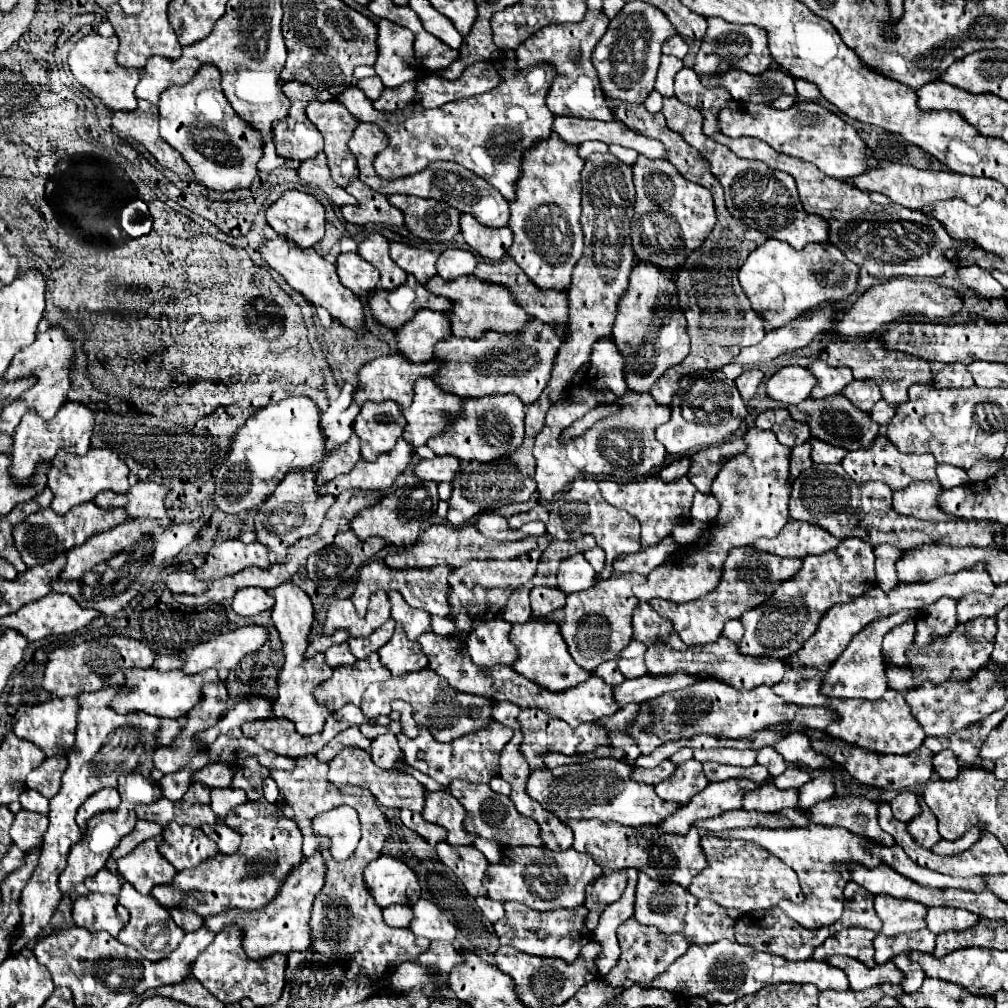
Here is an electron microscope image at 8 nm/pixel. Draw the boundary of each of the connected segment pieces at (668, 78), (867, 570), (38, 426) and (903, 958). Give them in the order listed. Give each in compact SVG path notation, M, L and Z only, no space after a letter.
M663 55L659 73L657 73L655 91L659 91L663 97L671 97L673 95L673 79L675 79L677 71L681 71L681 69L683 69L683 61L679 61L677 57Z
M857 537L841 541L833 551L805 557L799 577L783 581L775 593L775 599L759 605L759 609L751 609L751 613L743 613L741 623L745 627L745 635L739 643L739 653L785 659L799 651L801 645L815 633L819 619L829 607L853 601L871 587L875 587L873 545L859 541Z
M67 401L61 405L59 413L51 421L43 421L37 413L25 413L23 421L17 425L13 433L13 449L11 449L11 467L9 475L15 485L25 487L33 483L35 467L43 461L51 461L59 449L73 453L73 455L83 455L89 451L89 439L91 439L91 429L93 429L93 419L95 413L85 407Z
M907 953L895 955L891 961L893 961L895 967L903 973L903 983L901 983L903 991L905 991L905 993L913 993L915 989L919 989L919 985L921 985L923 979L925 979L923 969L921 969L919 965L915 965L913 961L907 961Z

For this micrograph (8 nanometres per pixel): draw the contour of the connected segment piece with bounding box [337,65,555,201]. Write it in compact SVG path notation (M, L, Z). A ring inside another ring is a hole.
M505 65L499 75L503 77L503 83L497 89L447 103L439 109L425 109L411 103L399 113L375 113L373 103L353 85L347 87L337 101L347 105L355 119L379 123L379 127L385 129L389 145L375 159L375 171L379 177L391 181L395 177L419 173L439 159L455 161L489 181L507 201L515 201L515 183L521 177L525 151L551 137L553 115L545 105L545 95L555 77L555 69L551 65L535 65L523 73L515 73L513 65Z

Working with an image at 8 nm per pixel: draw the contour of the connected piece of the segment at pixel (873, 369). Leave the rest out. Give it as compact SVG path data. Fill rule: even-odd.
M833 341L825 347L825 351L827 351L827 363L829 365L847 365L853 371L855 379L875 379L879 389L881 389L883 399L895 407L899 407L903 401L907 401L907 389L913 383L933 385L927 361L923 361L919 357L907 357L901 353L891 353L887 349L881 349L881 347L877 347L873 351L865 351L863 345L849 343L849 341Z

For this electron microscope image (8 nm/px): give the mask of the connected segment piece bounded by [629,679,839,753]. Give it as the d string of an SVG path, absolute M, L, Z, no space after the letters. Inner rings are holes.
M709 679L709 681L699 681L675 693L665 693L661 697L641 703L641 711L629 735L637 741L643 753L651 753L655 747L673 739L689 739L701 733L707 733L713 737L739 739L783 721L789 721L789 723L797 721L807 725L809 729L825 731L827 725L833 723L837 717L839 715L829 707L799 707L799 705L787 703L779 695L775 695L771 687L765 687L765 685L759 689L745 691L745 689L735 689L731 685L725 685L717 679Z

